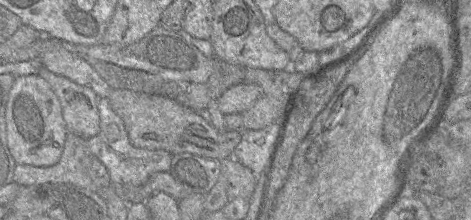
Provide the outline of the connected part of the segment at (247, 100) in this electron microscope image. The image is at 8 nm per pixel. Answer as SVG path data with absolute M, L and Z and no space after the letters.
M242 82L231 86L221 95L218 99L218 108L224 115L242 114L263 95L260 86Z

